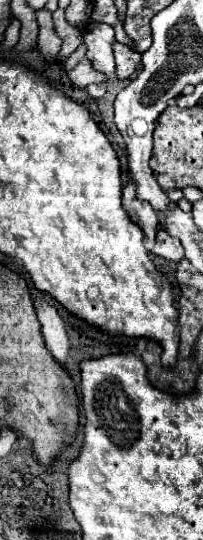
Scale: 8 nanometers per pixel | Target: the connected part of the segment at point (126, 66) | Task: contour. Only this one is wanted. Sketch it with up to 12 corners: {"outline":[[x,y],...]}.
{"outline":[[113,44],[117,78],[129,80],[141,64],[141,54],[125,44]]}

